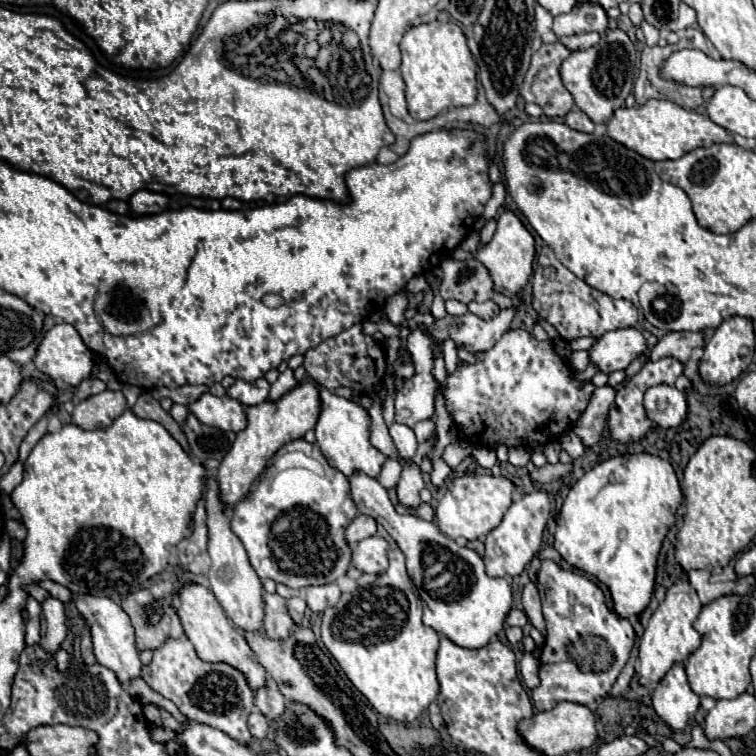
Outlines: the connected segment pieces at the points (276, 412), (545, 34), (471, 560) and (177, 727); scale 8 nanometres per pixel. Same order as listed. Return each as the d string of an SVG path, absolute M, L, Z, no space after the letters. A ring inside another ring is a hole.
M301 380L293 390L283 394L279 400L265 400L259 406L247 406L247 426L237 434L237 440L233 442L233 448L223 458L217 480L221 488L221 498L229 506L229 510L249 492L253 480L263 474L269 458L285 444L297 438L303 438L303 434L311 428L315 428L317 418L321 412L321 398L319 398L319 386L315 380Z
M539 4L535 6L535 22L537 22L537 32L543 38L543 42L555 42L557 40L557 36L551 30L553 16L547 10L543 10L543 6L539 6Z
M353 474L349 482L351 498L357 512L375 518L377 524L383 524L397 542L397 546L403 550L407 558L407 572L423 600L423 624L447 636L461 648L487 646L491 636L501 632L505 616L511 610L511 586L507 584L507 580L489 578L485 574L483 558L467 546L457 546L457 542L447 538L437 524L427 522L419 516L397 514L393 502L387 496L387 490L375 478L369 478L365 474ZM443 560L451 560L455 568L447 570L443 566L441 570L439 564Z
M157 706L157 708L159 708L162 717L163 727L170 729L174 733L182 732L183 726L171 714L169 714L167 711L159 706Z

